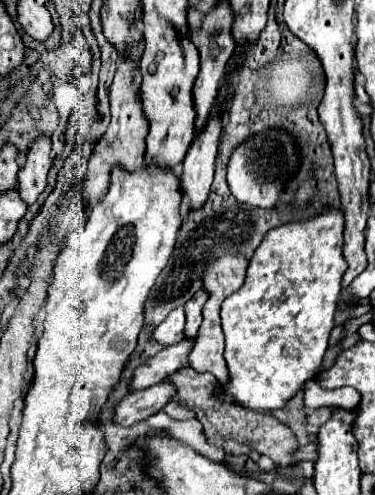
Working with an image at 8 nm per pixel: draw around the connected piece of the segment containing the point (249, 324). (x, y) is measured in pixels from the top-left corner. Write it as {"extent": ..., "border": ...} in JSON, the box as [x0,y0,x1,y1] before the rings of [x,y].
{"extent":[219,209,347,411],"border":[[[327,209],[321,215],[305,221],[291,221],[271,229],[255,255],[251,257],[245,283],[239,291],[229,295],[221,305],[221,323],[225,333],[225,361],[229,381],[219,389],[219,397],[229,399],[247,409],[275,411],[283,409],[287,401],[313,377],[323,361],[333,317],[341,295],[341,277],[347,263],[341,255],[343,247],[343,213]]]}

